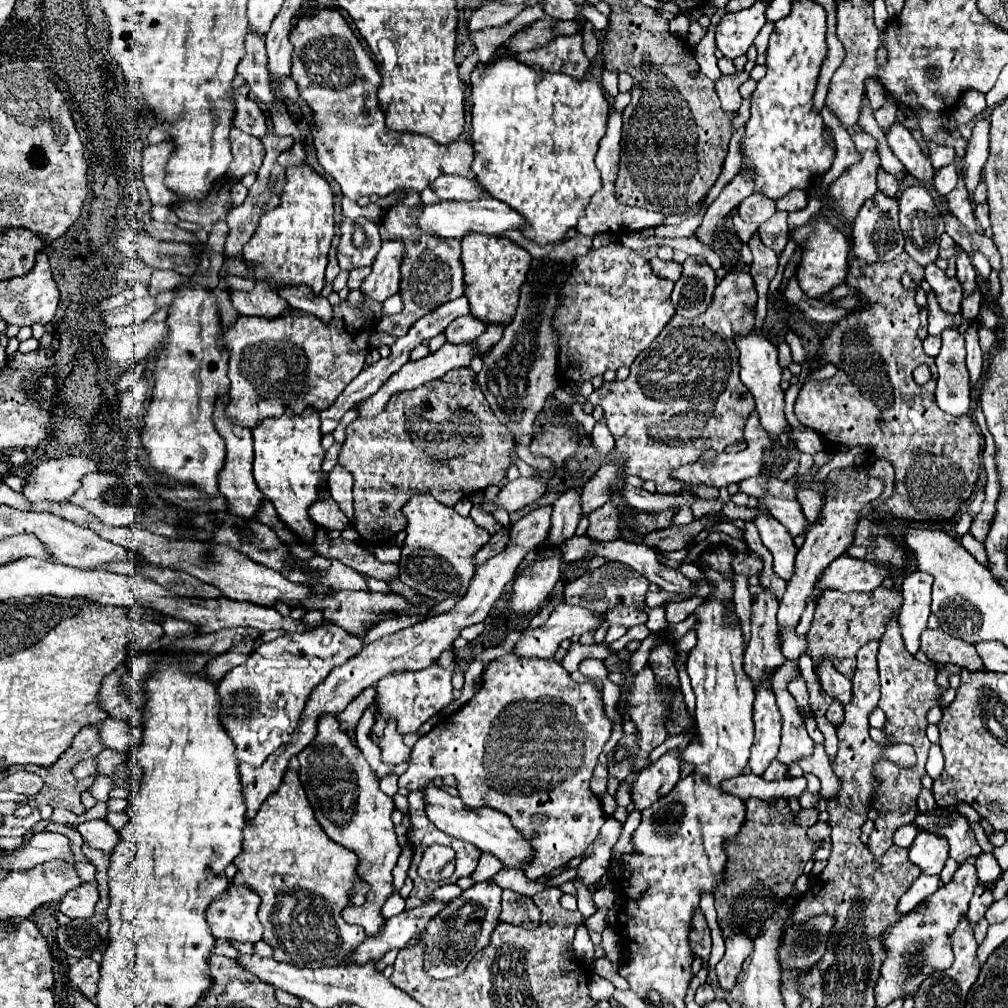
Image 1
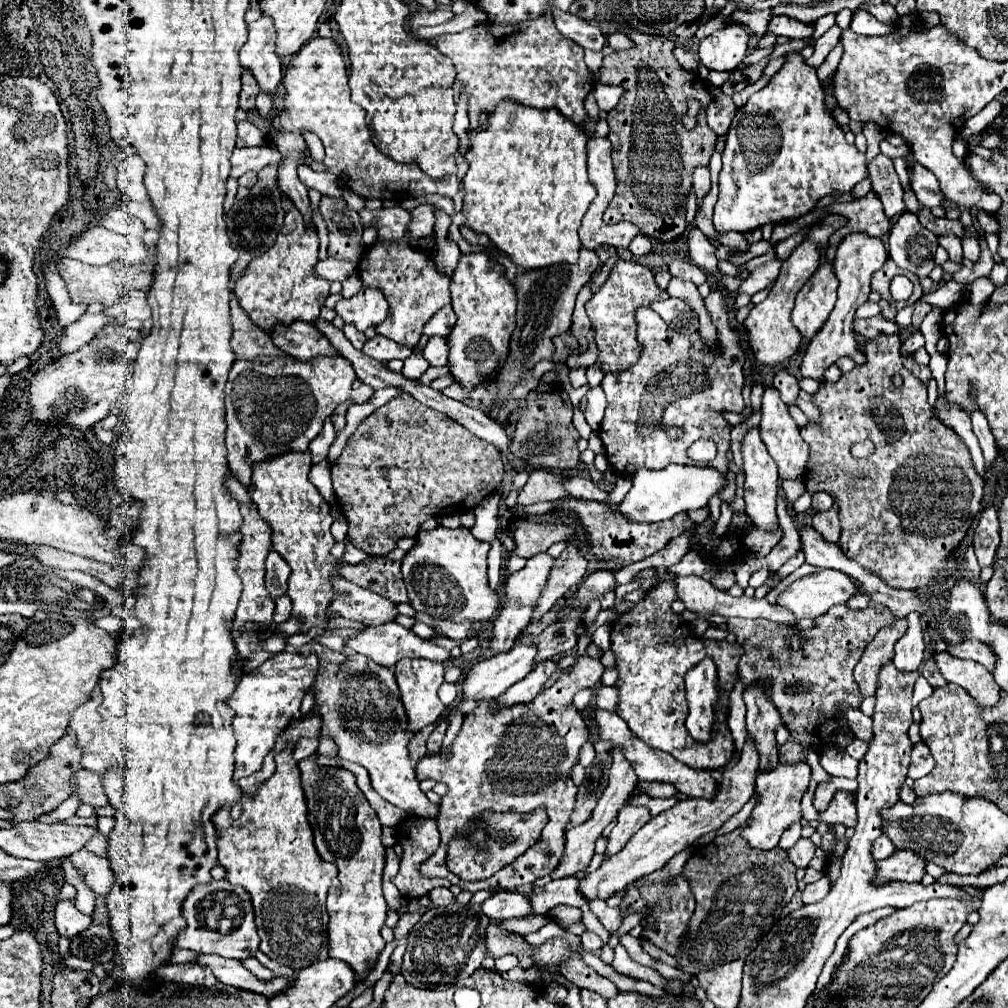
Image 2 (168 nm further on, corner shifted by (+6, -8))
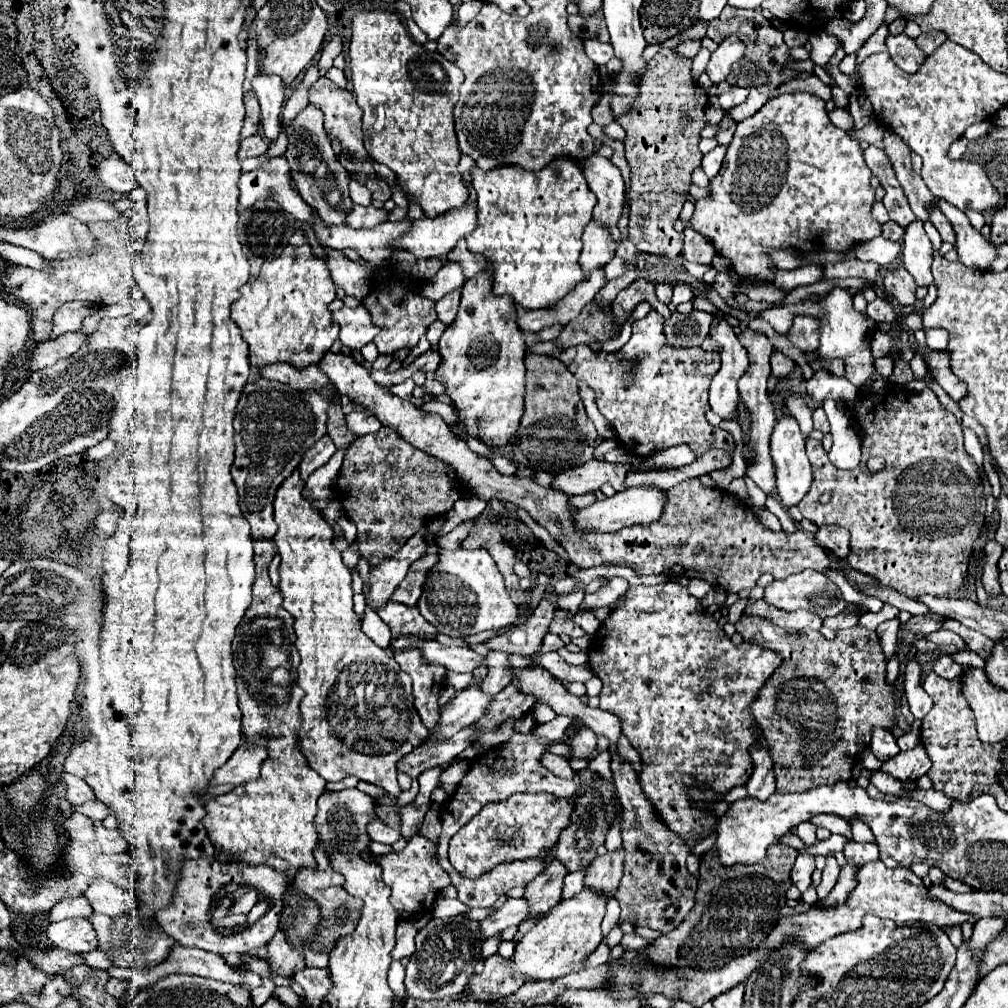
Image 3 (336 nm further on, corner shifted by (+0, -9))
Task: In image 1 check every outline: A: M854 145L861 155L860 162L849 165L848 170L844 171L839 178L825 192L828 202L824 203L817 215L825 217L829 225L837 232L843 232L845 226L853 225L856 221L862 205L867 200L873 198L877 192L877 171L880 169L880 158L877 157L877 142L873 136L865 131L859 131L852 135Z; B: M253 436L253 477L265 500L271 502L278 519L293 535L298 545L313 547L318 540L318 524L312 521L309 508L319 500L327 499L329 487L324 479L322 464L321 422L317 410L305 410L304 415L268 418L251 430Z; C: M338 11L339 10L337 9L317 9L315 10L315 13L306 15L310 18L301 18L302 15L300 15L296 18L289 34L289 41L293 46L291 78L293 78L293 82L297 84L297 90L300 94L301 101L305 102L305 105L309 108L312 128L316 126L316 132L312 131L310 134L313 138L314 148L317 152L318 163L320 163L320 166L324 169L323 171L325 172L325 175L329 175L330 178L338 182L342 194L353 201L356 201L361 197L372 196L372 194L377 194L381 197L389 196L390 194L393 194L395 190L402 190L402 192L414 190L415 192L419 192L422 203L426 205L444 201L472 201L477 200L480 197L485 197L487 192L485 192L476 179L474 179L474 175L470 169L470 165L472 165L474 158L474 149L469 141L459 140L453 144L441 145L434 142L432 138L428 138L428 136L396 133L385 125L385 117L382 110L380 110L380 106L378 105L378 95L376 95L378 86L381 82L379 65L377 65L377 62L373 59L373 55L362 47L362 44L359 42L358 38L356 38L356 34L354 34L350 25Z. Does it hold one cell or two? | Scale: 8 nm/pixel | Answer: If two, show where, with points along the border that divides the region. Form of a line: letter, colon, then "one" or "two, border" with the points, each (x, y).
A: one
B: one
C: two, border (473, 178), (456, 174), (443, 174), (419, 192)

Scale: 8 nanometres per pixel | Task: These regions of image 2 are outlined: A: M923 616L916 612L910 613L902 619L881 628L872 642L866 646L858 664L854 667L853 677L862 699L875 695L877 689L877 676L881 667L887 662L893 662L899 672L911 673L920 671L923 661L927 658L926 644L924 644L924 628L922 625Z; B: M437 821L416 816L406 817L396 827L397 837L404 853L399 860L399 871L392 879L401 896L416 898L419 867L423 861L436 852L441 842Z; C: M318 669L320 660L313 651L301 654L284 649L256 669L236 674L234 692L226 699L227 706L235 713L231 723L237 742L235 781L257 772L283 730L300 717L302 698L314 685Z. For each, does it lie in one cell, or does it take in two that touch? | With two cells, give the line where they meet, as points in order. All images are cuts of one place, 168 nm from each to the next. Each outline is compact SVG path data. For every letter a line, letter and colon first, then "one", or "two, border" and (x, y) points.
A: two, border (905, 618), (906, 629), (893, 646), (892, 660)
B: one
C: one

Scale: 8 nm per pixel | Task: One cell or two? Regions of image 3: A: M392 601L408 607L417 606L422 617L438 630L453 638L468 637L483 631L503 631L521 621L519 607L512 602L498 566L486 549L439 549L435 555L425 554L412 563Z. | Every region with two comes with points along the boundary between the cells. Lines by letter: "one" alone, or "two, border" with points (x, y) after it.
A: two, border (438, 553), (436, 563), (426, 573), (421, 594), (416, 603), (417, 605)

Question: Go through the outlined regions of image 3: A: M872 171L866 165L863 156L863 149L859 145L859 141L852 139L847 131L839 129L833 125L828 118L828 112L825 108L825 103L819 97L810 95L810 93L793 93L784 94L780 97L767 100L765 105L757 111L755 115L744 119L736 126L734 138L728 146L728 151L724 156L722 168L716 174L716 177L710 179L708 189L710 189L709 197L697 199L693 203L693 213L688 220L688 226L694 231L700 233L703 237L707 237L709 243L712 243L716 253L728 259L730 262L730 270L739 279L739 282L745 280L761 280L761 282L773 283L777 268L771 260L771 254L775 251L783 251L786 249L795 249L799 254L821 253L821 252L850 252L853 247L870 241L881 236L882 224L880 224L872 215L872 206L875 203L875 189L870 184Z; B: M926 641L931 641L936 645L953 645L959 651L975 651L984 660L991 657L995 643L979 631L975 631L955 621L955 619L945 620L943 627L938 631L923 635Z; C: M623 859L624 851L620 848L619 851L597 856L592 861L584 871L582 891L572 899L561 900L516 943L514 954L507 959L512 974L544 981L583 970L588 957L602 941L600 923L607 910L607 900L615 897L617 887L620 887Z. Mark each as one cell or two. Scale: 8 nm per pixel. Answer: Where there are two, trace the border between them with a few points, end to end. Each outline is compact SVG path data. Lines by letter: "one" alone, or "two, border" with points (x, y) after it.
A: one
B: two, border (941, 628), (955, 632), (968, 648)
C: two, border (583, 888), (598, 891), (607, 899)

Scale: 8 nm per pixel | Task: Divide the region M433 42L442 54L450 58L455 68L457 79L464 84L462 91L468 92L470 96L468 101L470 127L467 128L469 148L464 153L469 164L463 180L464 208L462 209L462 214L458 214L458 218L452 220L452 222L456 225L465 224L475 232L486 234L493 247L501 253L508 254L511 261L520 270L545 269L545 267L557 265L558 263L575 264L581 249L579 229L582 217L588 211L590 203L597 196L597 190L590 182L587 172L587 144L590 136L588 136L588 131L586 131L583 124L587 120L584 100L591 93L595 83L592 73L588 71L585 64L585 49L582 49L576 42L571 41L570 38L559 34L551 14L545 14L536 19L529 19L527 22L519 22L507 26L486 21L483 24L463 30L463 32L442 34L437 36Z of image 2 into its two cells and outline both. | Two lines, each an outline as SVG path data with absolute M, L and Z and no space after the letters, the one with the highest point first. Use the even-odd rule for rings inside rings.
M545 14L527 22L502 26L486 21L483 24L455 34L442 34L434 40L434 45L442 54L448 56L455 68L456 77L464 84L462 91L468 92L468 116L470 127L477 127L484 122L482 113L494 109L503 98L538 109L556 109L570 120L583 125L587 120L584 107L586 96L591 93L595 80L585 64L585 49L559 34L553 22L553 15Z
M503 98L501 102L496 104L494 109L484 111L482 113L484 122L479 123L477 127L467 128L467 141L469 148L465 150L465 157L469 164L466 176L464 176L464 208L462 214L458 214L456 220L452 220L456 225L467 225L475 232L483 233L488 236L493 247L501 253L508 254L511 261L519 267L520 270L528 269L545 269L545 267L557 265L558 263L572 263L578 260L579 250L581 249L581 241L579 237L579 229L582 217L588 211L590 203L597 196L597 190L589 180L587 172L587 153L588 153L588 131L583 125L570 120L564 114L559 113L556 109L538 109L512 101L512 98Z

